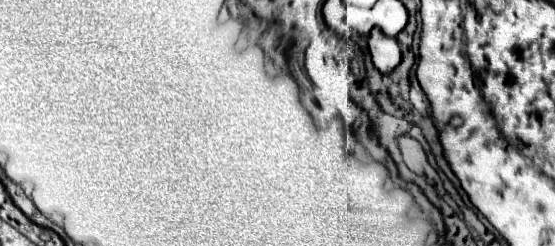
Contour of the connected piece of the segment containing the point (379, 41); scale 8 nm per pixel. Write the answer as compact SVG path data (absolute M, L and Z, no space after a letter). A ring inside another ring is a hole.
M378 28L370 34L368 48L370 48L370 54L372 54L374 66L382 74L390 74L400 64L400 60L402 60L402 54L400 54L396 38L384 36L382 32L378 32Z

